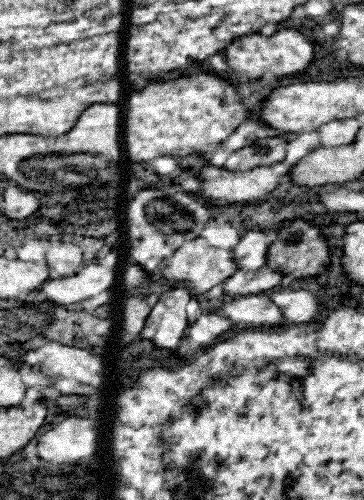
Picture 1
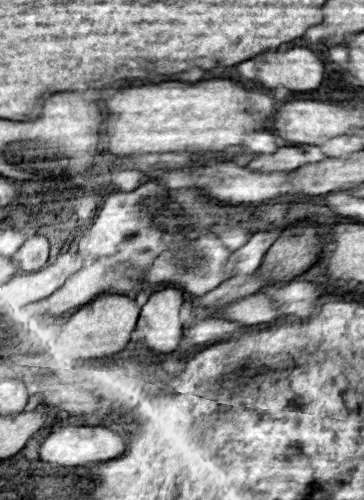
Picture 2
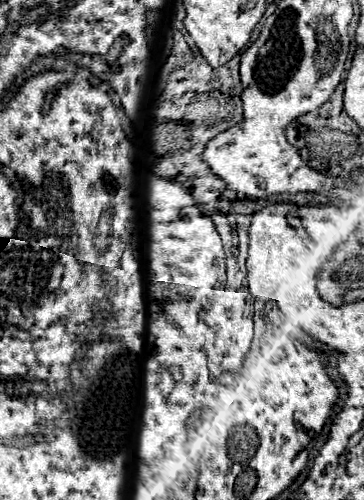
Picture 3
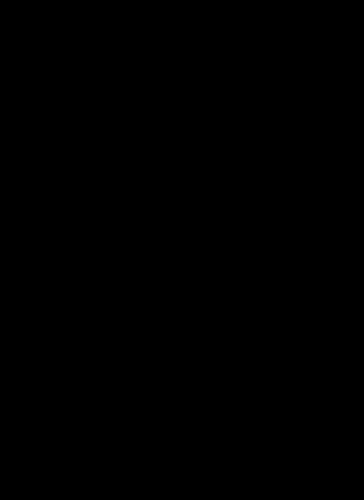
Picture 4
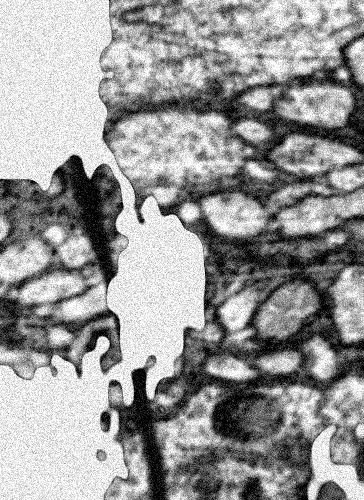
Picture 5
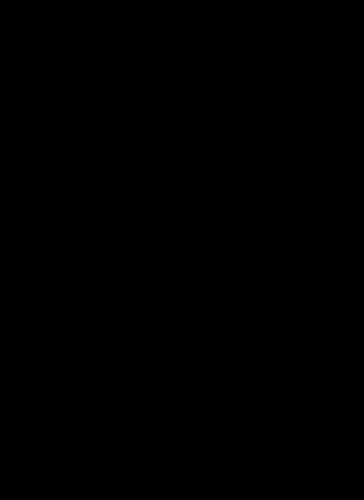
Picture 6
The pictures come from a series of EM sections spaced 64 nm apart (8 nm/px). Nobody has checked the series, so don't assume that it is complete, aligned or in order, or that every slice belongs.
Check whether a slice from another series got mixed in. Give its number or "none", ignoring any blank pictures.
3

